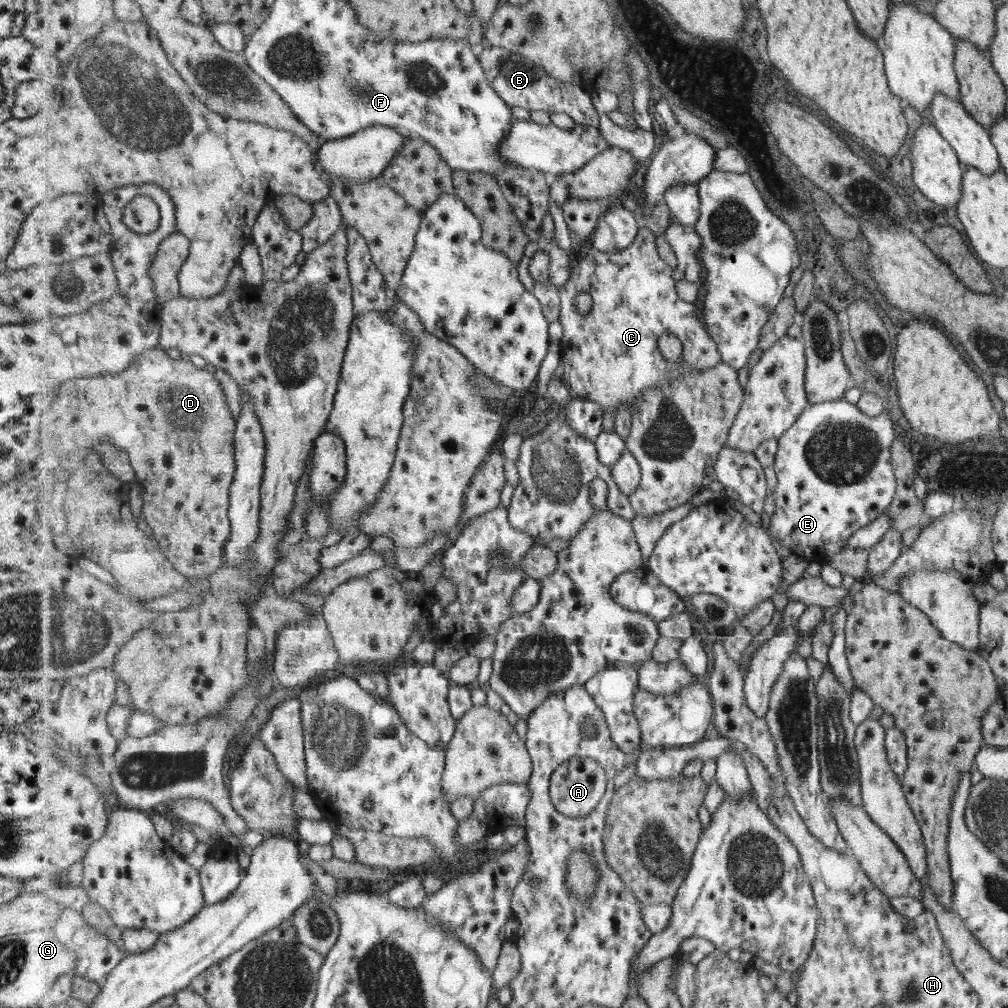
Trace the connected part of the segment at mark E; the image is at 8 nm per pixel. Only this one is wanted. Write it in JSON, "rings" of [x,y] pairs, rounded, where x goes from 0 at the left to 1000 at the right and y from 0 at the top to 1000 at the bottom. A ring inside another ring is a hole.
{"rings":[[[839,395],[830,398],[820,398],[813,401],[803,401],[795,410],[791,419],[787,421],[782,428],[778,429],[775,435],[772,435],[773,446],[768,458],[768,466],[772,474],[769,484],[770,506],[765,512],[763,523],[764,531],[771,535],[774,540],[786,546],[786,550],[797,552],[804,558],[817,559],[821,554],[830,551],[841,540],[841,535],[854,524],[865,520],[870,514],[873,514],[879,508],[879,505],[888,492],[889,476],[888,469],[885,467],[885,460],[882,460],[882,442],[888,438],[888,429],[886,421],[882,417],[880,410],[874,410],[872,413],[862,413],[861,410],[854,409],[854,406],[844,401]]]}

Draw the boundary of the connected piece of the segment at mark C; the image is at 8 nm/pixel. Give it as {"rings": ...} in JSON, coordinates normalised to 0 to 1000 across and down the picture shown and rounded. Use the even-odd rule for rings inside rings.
{"rings":[[[640,225],[632,232],[630,240],[618,248],[598,250],[588,244],[579,257],[569,261],[566,276],[557,285],[547,280],[546,256],[543,249],[533,248],[525,260],[525,272],[529,274],[529,278],[533,278],[535,283],[546,284],[556,300],[553,318],[558,323],[556,366],[560,377],[570,393],[596,401],[599,407],[608,409],[610,414],[618,401],[624,399],[627,403],[630,402],[640,387],[660,384],[662,379],[666,379],[662,354],[653,342],[656,332],[666,329],[677,337],[680,356],[676,360],[676,373],[678,369],[699,369],[717,360],[713,342],[695,317],[693,306],[674,295],[671,278],[667,272],[668,266],[656,256],[652,248],[652,235],[646,227]],[[577,290],[586,293],[587,297],[587,304],[581,312],[576,312],[574,306],[570,305],[572,293]]]}

